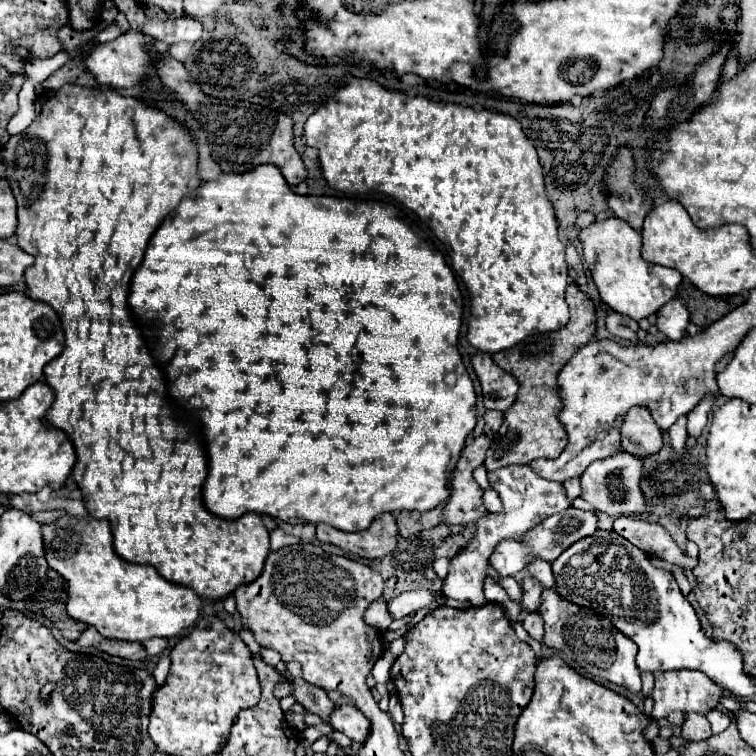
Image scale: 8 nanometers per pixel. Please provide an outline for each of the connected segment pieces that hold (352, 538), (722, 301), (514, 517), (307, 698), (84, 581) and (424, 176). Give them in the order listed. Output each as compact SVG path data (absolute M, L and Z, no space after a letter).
M382 514L376 518L370 528L362 532L342 532L332 528L330 524L318 524L316 536L320 542L334 544L346 552L358 554L360 558L382 558L388 552L392 552L398 544L398 524L394 514Z
M682 280L678 288L678 298L690 310L690 320L700 328L714 324L744 302L744 296L708 296L694 288L688 280Z
M506 466L500 470L488 472L488 480L490 480L490 486L500 494L504 508L498 514L488 514L490 518L486 516L476 524L474 540L456 558L452 558L450 572L444 578L444 588L442 588L442 594L446 598L470 602L472 606L486 604L484 595L486 576L499 580L498 573L489 564L489 557L494 552L494 548L502 540L520 540L520 536L526 534L530 528L538 526L544 520L544 516L552 516L570 506L570 504L560 504L560 496L564 500L564 488L558 482L550 482L536 476L530 466Z
M290 678L292 686L294 686L294 698L312 714L318 714L324 722L330 722L330 712L334 710L334 702L328 698L328 692L306 684L306 680L302 678Z
M64 516L58 522L46 524L42 530L42 536L44 536L46 560L50 568L68 580L66 610L70 618L96 626L98 632L106 638L130 640L130 642L144 642L154 636L174 638L196 624L196 618L200 616L202 598L188 586L168 582L152 566L134 564L134 562L126 562L118 558L108 520L98 520L92 516L86 516L86 518Z
M352 74L346 76L346 84L332 88L332 94L328 100L314 112L304 126L304 138L308 146L318 148L320 152L320 164L326 182L342 192L348 194L358 194L358 192L384 192L410 210L414 210L430 228L432 232L446 240L456 254L464 254L464 266L462 266L462 280L470 292L470 304L472 304L472 318L468 320L468 342L488 354L496 354L500 350L514 348L518 342L522 342L528 334L534 330L538 332L550 332L558 330L566 324L568 320L568 304L564 300L564 290L568 286L568 264L564 260L564 244L558 240L558 226L556 226L556 216L554 216L554 206L546 196L546 186L544 186L544 172L538 162L536 148L530 144L526 138L520 122L514 116L508 114L498 114L490 110L472 110L468 106L458 106L450 102L434 102L424 96L406 96L404 92L392 92L380 86L374 80L364 80L356 78Z

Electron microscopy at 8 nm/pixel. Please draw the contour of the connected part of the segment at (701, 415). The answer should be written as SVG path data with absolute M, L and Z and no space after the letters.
M706 398L702 400L690 414L688 414L688 434L694 436L694 438L700 438L706 422L708 422L708 412L712 408L714 400L712 398Z

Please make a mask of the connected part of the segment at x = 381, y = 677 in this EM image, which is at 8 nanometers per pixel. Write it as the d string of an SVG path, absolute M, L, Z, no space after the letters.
M384 652L384 656L378 658L378 662L374 664L374 670L372 670L372 676L374 676L376 684L386 684L390 680L392 662L394 662L394 656L390 652Z

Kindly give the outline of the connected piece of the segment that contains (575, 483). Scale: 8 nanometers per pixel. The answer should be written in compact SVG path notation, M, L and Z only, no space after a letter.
M574 478L567 480L563 483L566 490L567 498L570 502L573 502L577 497L580 496L580 478Z

